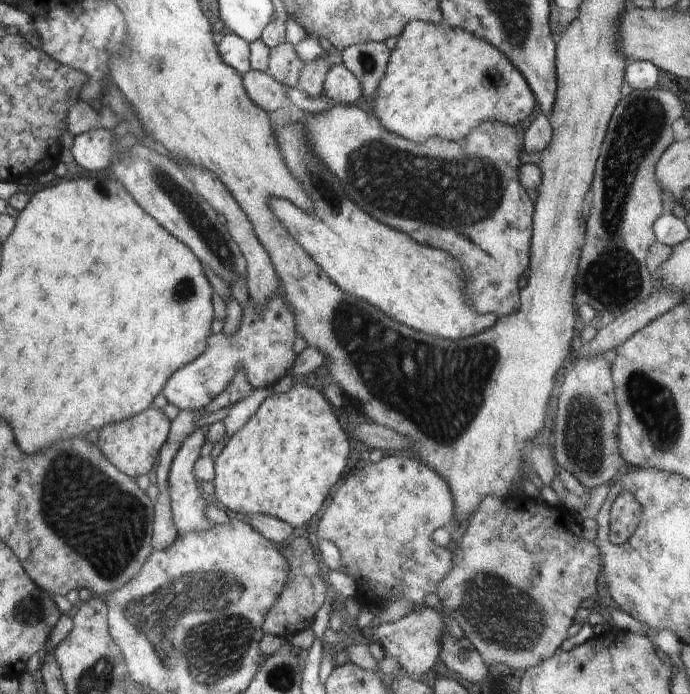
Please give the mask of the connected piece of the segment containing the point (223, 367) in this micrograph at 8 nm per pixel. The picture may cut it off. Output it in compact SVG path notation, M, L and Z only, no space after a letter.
M281 291L274 292L260 310L256 310L248 298L246 307L242 309L240 328L232 336L226 336L223 331L211 333L206 340L206 350L196 360L175 371L162 392L167 401L180 410L200 410L230 384L238 370L246 374L246 380L254 389L273 386L288 375L288 370L296 362L295 338L295 316Z

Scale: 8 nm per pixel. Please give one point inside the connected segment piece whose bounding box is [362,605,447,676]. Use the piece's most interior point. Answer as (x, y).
(413, 641)

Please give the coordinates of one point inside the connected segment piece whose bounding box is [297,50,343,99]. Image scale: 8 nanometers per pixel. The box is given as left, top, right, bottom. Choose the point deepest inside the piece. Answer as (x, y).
(311, 81)

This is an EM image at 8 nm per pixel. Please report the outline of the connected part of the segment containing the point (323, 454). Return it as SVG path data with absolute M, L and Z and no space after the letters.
M295 384L282 392L270 394L256 410L256 414L234 432L215 460L212 501L224 510L246 516L271 516L291 524L293 528L310 527L329 501L330 488L347 475L350 442L342 430L332 406L326 398L308 384Z

